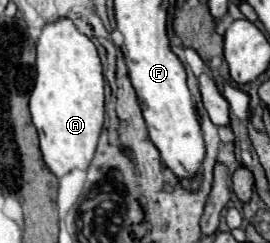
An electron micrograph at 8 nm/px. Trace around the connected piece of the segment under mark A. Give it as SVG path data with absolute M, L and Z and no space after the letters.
M59 19L45 25L37 41L37 79L29 97L29 111L39 135L43 161L55 177L63 177L73 169L85 171L89 167L103 129L103 87L103 67L93 41L79 33L69 19Z

